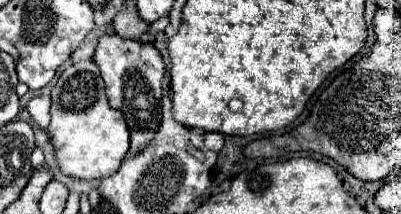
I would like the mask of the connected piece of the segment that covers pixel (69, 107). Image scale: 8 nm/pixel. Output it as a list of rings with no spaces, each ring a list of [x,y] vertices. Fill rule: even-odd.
[[[83,60],[63,70],[63,74],[59,76],[57,84],[51,90],[51,102],[53,102],[51,124],[47,128],[47,134],[49,134],[49,144],[53,146],[59,170],[69,178],[79,178],[79,180],[97,180],[97,178],[111,176],[121,166],[125,154],[129,152],[129,130],[127,130],[123,114],[109,106],[105,84],[99,76],[95,62]]]

